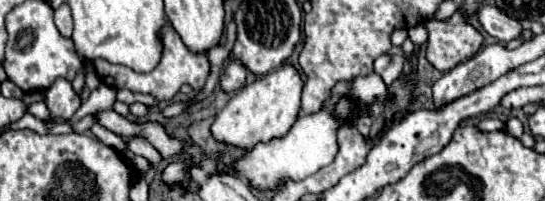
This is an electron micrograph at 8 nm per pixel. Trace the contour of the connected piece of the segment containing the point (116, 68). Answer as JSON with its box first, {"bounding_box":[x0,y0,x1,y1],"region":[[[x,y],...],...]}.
{"bounding_box":[93,22,211,100],"region":[[[165,22],[165,26],[161,28],[159,40],[161,40],[161,46],[163,46],[163,50],[161,50],[161,62],[149,74],[139,74],[139,72],[133,72],[127,66],[111,64],[107,60],[97,58],[97,60],[93,60],[93,66],[95,66],[97,76],[101,78],[103,84],[107,84],[111,88],[127,88],[131,92],[151,94],[157,100],[173,100],[173,96],[179,92],[179,88],[183,84],[189,84],[193,88],[203,88],[205,86],[205,80],[207,80],[207,76],[211,72],[211,64],[209,64],[207,54],[195,54],[195,52],[191,52],[183,44],[183,40],[179,38],[179,34],[173,30],[173,26],[169,22]]]}

